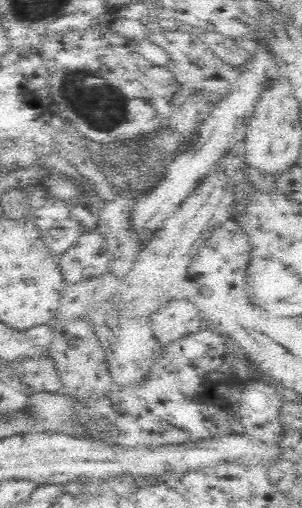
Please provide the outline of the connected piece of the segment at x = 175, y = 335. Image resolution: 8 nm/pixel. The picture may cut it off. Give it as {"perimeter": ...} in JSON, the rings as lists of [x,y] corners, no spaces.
{"perimeter":[[[187,299],[160,307],[156,314],[149,316],[149,321],[154,338],[161,348],[197,335],[206,326],[197,309]]]}

